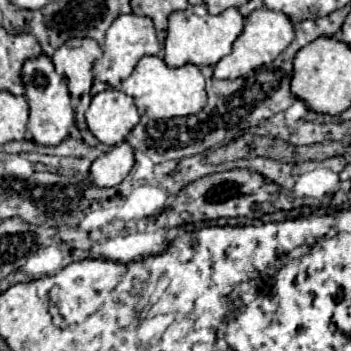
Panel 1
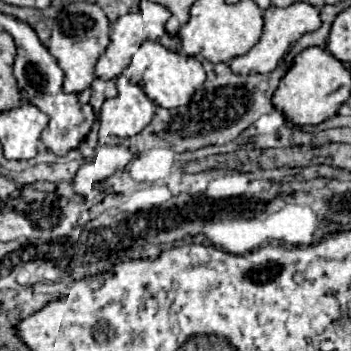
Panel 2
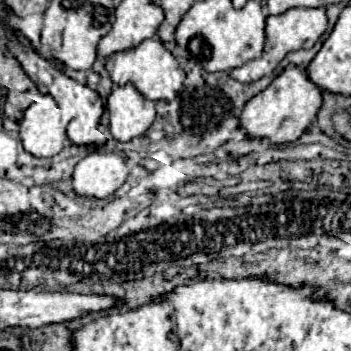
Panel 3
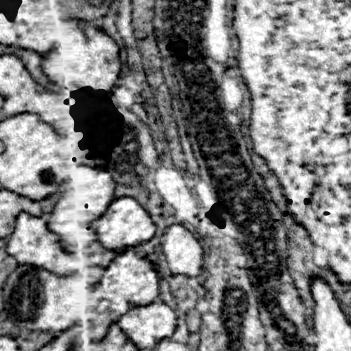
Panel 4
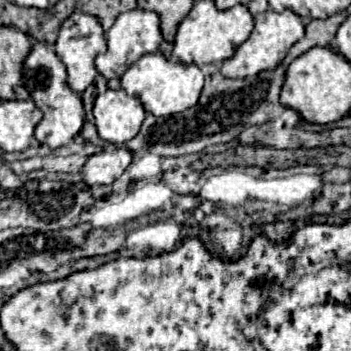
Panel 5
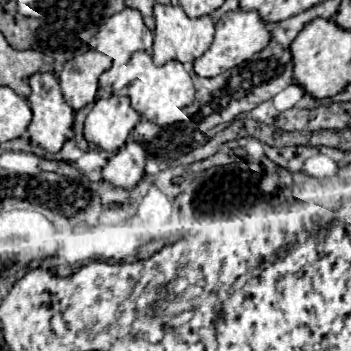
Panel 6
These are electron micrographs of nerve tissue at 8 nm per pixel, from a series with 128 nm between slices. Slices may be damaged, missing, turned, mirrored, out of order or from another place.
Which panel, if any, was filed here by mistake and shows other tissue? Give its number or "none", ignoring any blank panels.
none

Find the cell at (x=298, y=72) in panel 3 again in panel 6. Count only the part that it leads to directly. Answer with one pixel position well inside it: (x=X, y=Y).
(x=329, y=60)

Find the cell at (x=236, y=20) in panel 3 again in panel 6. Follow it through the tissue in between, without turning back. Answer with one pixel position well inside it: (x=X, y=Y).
(x=176, y=36)

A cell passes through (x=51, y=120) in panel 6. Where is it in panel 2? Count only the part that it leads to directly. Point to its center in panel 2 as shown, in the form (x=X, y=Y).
(x=40, y=79)

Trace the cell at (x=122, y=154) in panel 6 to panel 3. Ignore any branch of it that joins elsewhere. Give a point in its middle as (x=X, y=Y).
(x=100, y=174)

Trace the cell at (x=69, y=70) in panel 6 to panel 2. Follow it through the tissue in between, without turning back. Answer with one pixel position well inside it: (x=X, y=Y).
(x=81, y=34)

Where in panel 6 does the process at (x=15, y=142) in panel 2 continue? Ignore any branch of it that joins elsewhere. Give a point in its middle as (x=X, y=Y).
(x=6, y=116)

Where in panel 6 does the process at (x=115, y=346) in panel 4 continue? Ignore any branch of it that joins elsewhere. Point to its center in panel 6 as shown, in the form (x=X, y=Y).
(x=7, y=67)

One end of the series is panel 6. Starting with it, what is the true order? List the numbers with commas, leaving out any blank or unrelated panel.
6, 1, 5, 2, 4, 3

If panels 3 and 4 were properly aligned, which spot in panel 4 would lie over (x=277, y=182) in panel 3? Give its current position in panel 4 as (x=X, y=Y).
(x=165, y=59)

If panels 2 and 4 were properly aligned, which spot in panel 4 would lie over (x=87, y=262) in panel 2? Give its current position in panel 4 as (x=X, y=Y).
(x=281, y=247)

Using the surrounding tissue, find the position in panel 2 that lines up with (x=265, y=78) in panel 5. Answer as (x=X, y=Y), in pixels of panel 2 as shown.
(x=266, y=71)

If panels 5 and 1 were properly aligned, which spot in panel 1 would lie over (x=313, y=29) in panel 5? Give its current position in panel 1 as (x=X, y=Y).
(x=312, y=27)

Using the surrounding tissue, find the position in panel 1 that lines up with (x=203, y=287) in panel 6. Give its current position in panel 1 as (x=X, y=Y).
(x=187, y=284)

